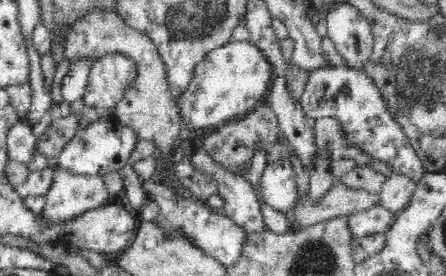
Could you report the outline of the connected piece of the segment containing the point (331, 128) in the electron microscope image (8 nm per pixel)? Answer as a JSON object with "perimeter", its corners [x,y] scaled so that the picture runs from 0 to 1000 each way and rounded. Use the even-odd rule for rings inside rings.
{"perimeter":[[[744,424],[709,431],[697,475],[702,558],[693,576],[693,609],[722,591],[722,583],[758,583],[771,572],[789,572],[800,598],[816,601],[830,583],[830,565],[812,547],[796,547],[769,514],[760,493],[758,438]]]}

